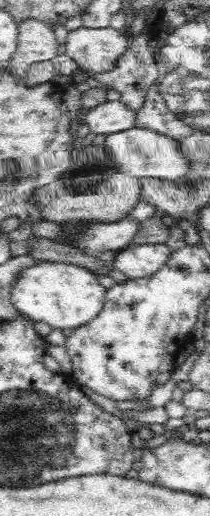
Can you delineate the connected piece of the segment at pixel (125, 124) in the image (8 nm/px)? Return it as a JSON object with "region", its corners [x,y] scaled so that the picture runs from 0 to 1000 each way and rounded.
{"region":[[[557,194],[414,213],[400,229],[405,240],[438,258],[524,262],[524,258],[571,258],[571,254],[629,250],[648,238],[648,217]]]}

